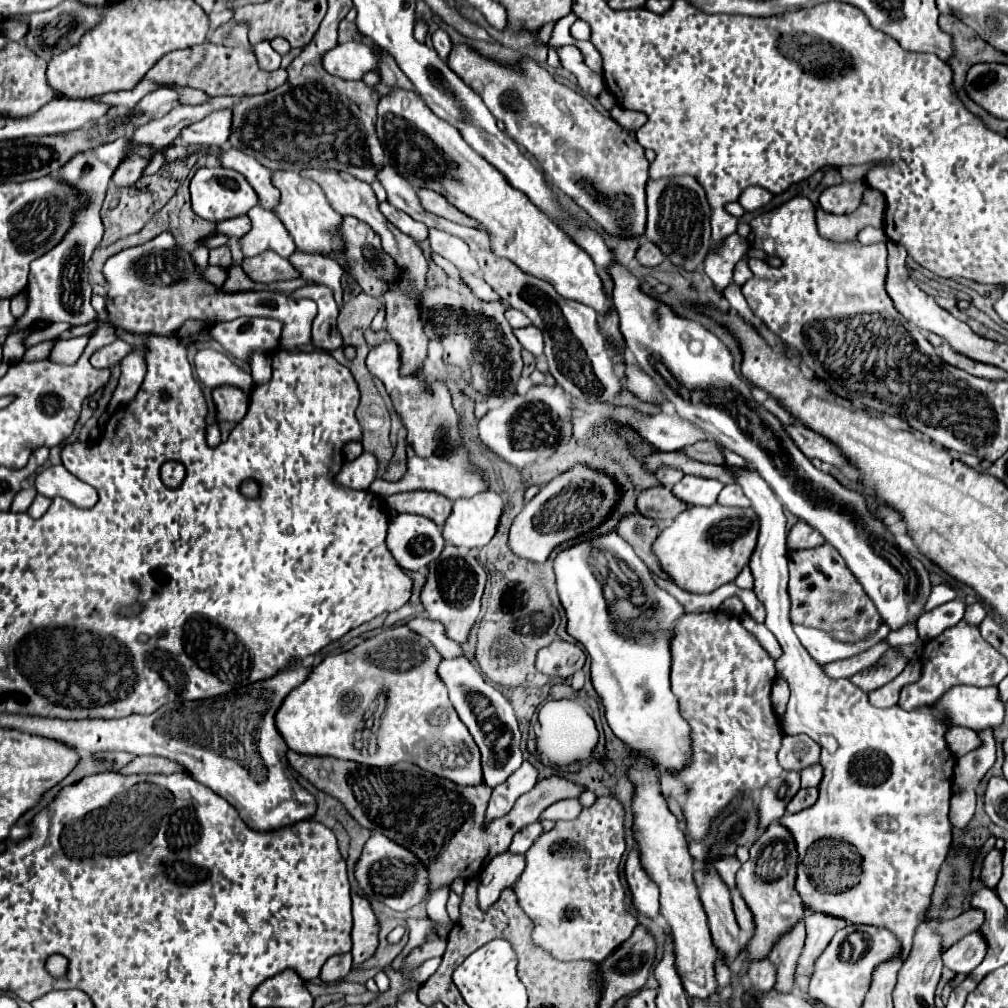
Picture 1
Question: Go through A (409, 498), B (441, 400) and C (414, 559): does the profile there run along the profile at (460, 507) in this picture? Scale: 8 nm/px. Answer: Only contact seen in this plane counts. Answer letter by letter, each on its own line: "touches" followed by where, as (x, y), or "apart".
A: touches (449, 515)
B: touches (471, 495)
C: touches (442, 536)

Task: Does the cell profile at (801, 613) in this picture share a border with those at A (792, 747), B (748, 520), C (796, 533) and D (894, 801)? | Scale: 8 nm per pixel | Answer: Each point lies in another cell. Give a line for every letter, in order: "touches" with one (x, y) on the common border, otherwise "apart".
A: apart
B: apart
C: touches (807, 548)
D: touches (787, 587)

